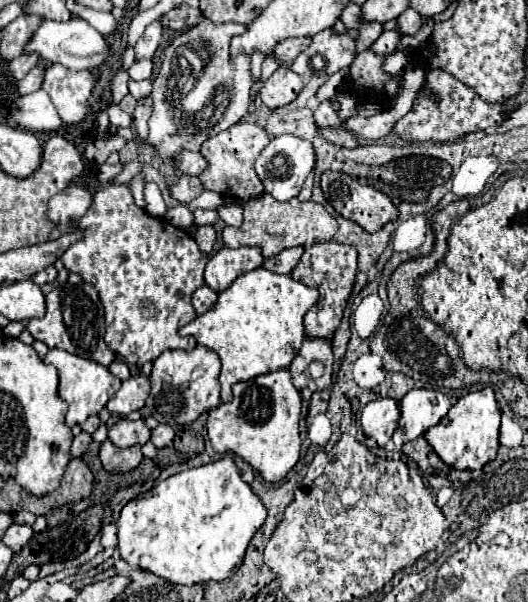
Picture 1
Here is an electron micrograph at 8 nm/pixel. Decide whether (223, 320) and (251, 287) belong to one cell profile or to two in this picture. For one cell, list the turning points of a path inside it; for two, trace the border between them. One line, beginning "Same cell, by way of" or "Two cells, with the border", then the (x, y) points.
Same cell, by way of (237, 303)

